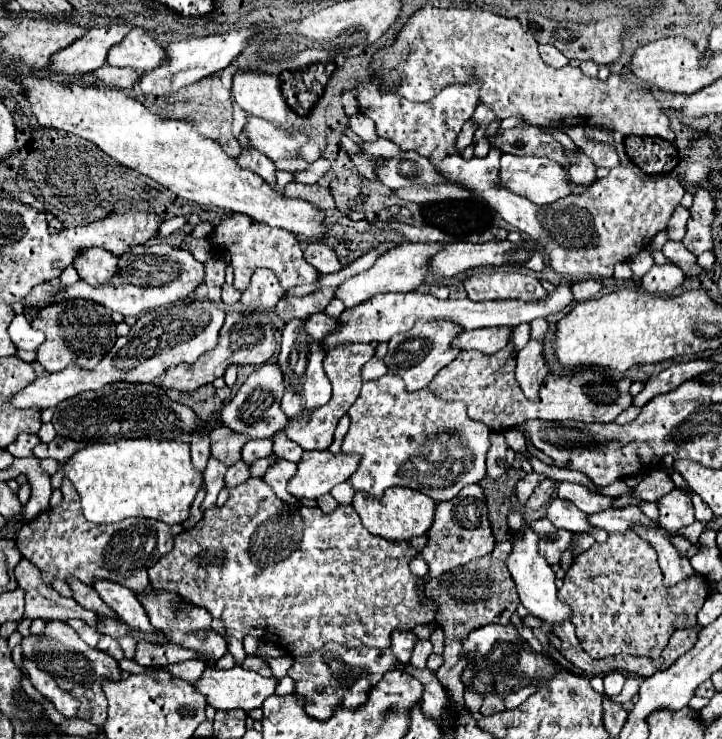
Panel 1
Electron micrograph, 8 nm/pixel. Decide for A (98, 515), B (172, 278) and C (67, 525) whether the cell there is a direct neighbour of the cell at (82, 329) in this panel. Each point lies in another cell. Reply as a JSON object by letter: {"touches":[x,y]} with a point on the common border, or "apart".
{"A":"apart","B":{"touches":[84,299]},"C":"apart"}

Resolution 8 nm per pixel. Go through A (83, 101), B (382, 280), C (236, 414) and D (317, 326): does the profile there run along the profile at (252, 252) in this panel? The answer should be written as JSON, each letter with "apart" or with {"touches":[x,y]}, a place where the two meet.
{"A":{"touches":[263,221]},"B":"apart","C":"apart","D":"apart"}

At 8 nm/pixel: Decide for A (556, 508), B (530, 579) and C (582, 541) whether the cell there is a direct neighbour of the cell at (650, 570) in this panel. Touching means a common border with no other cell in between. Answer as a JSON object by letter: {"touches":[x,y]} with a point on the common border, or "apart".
{"A":{"touches":[604,541]},"B":{"touches":[565,603]},"C":{"touches":[584,551]}}

